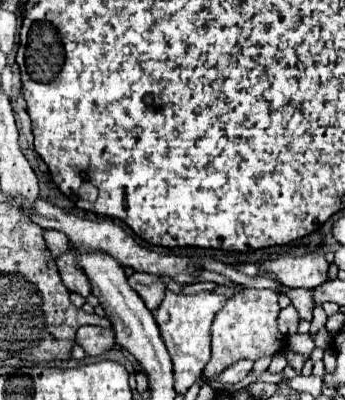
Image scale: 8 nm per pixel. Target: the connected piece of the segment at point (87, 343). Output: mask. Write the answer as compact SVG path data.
M85 325L77 331L77 343L85 349L87 355L101 355L115 347L115 337L111 329Z

